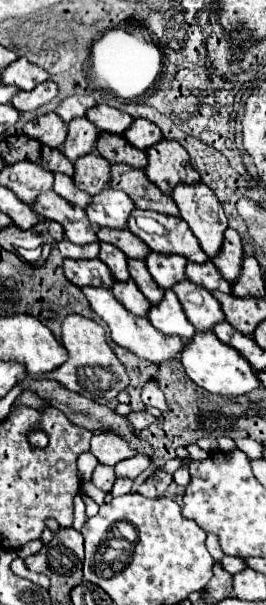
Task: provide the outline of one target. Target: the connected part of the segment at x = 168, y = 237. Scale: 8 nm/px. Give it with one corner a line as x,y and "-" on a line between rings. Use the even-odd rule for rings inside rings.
134,209
132,215
130,215
130,221
128,221
128,229
132,233
136,233
154,253
182,255
192,263
206,263
208,261
208,255
198,245
198,239
194,237
190,227
180,217
170,217
170,215
162,215
162,213
154,213
154,211
-
136,215
144,215
144,217
156,219
166,229
166,233
160,237
160,235
150,235
150,233
138,229

